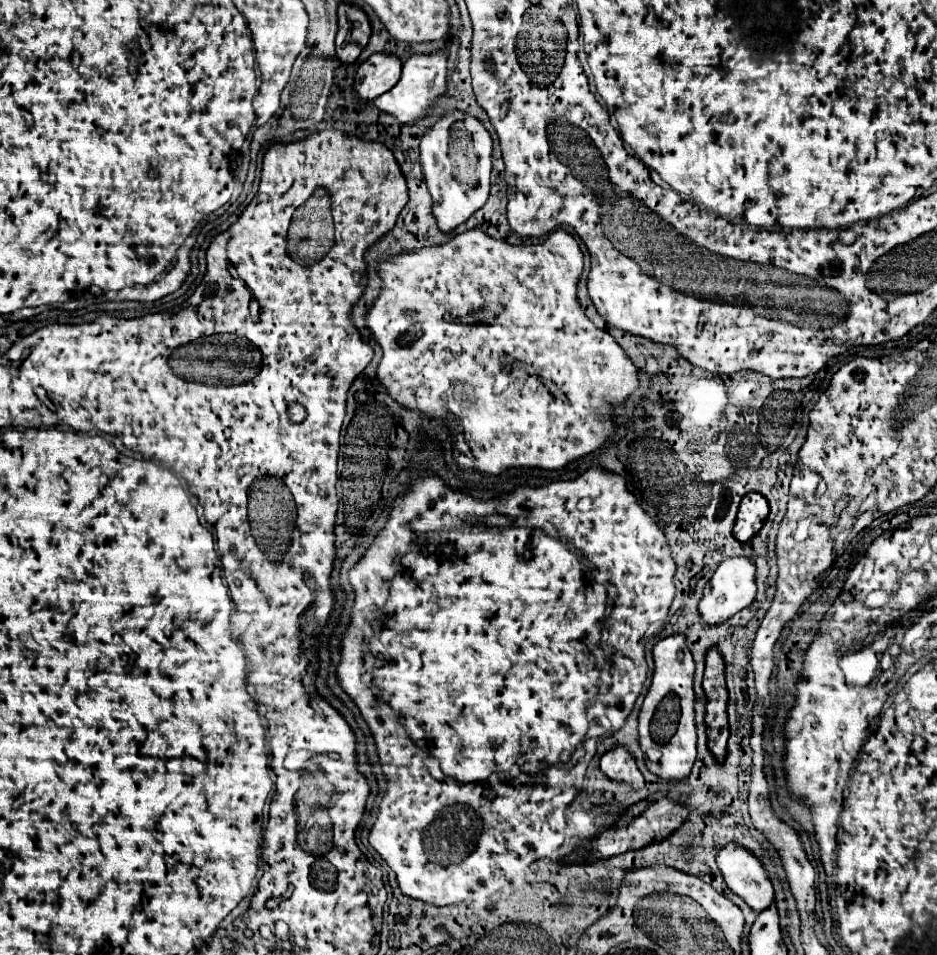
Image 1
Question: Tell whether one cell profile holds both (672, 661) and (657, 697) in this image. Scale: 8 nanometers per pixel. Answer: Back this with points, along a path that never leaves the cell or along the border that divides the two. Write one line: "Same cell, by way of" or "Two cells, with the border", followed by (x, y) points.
Same cell, by way of (666, 679)

